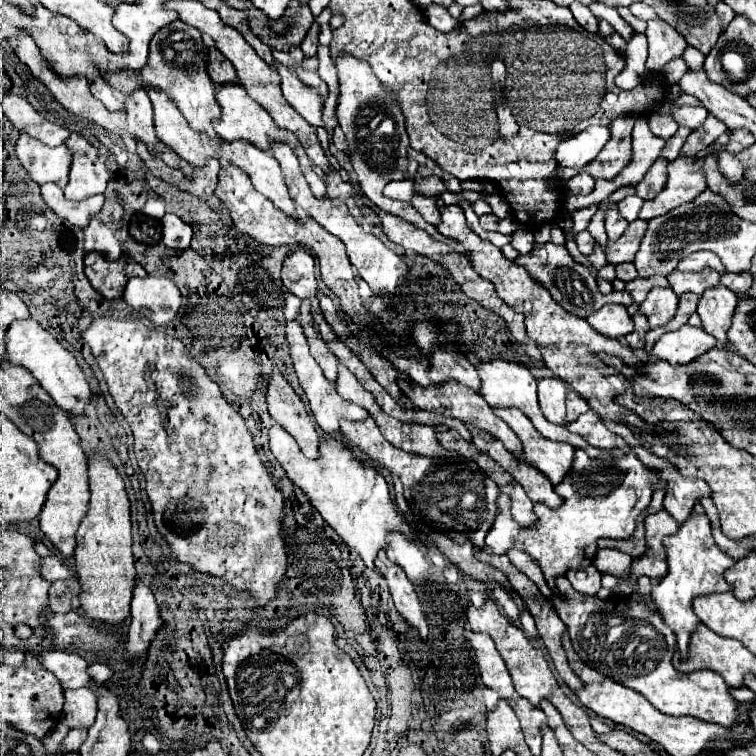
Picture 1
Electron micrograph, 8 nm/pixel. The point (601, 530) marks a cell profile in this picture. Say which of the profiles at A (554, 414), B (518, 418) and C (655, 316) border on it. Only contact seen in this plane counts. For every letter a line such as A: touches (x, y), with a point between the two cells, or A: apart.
A: apart
B: touches (569, 472)
C: apart

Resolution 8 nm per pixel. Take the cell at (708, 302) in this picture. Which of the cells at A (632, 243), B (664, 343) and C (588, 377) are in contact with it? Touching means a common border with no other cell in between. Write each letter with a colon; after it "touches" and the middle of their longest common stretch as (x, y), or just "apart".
A: apart
B: touches (710, 334)
C: apart

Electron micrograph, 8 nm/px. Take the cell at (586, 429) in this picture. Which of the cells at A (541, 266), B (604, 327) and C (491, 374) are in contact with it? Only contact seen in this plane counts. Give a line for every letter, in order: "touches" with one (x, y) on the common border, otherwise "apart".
A: apart
B: apart
C: touches (586, 441)

